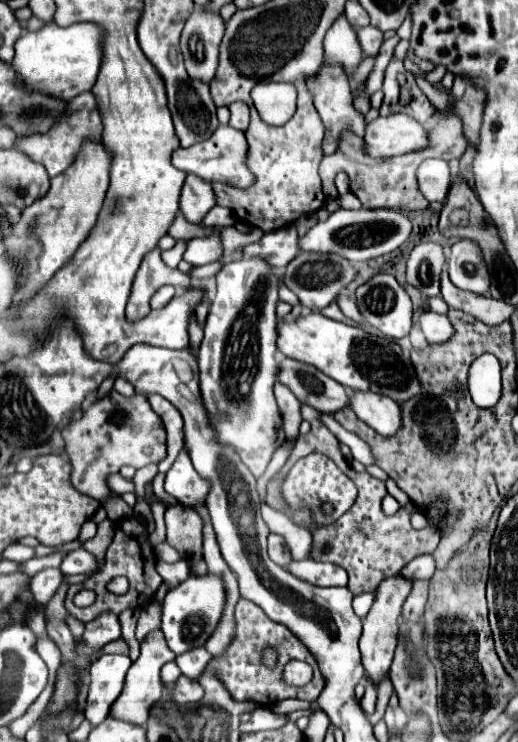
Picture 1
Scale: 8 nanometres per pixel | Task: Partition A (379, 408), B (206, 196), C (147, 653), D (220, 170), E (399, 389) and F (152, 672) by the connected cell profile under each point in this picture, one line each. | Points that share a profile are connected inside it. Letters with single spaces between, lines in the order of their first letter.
A
B
C F
D
E

